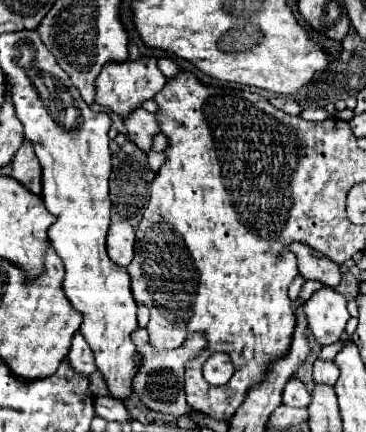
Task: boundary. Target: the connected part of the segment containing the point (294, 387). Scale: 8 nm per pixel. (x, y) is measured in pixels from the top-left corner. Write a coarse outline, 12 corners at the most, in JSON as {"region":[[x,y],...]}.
{"region":[[290,380],[282,392],[282,402],[306,408],[310,394],[300,380]]}

